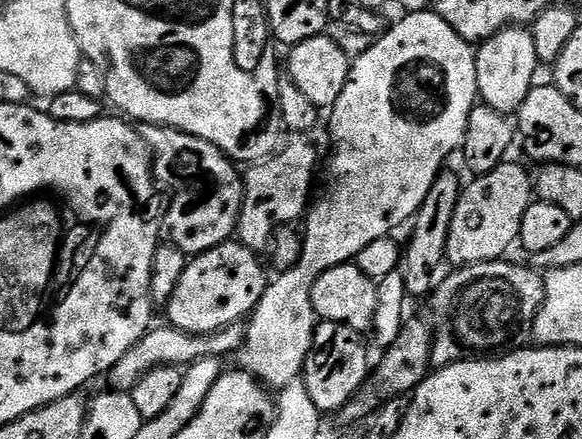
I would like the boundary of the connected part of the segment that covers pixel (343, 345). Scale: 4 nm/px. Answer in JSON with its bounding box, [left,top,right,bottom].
[302,320,370,413]

